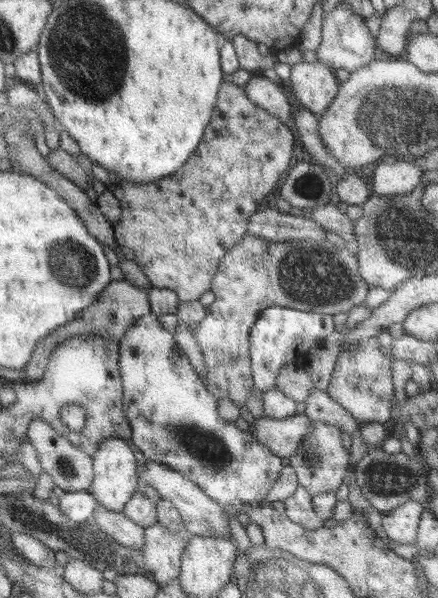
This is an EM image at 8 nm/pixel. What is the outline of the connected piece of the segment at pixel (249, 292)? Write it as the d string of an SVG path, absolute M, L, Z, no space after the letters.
M248 233L231 247L218 266L219 273L215 275L211 289L215 302L206 307L205 318L193 325L192 333L204 355L204 386L216 399L230 399L240 407L248 407L248 403L252 403L252 395L256 395L255 373L251 371L251 333L252 326L264 310L268 307L292 307L300 311L336 315L368 303L368 295L372 295L372 286L362 276L355 249L351 249L349 244L338 248L327 238L269 242Z

